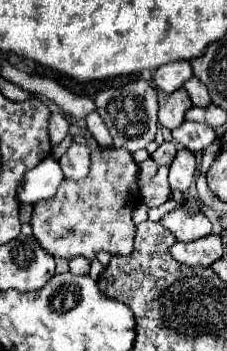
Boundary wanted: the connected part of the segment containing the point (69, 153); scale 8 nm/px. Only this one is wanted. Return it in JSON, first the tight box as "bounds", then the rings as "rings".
{"bounds":[59,143,89,181],"rings":[[[73,143],[59,159],[59,165],[67,179],[79,181],[85,179],[89,173],[89,147]]]}

